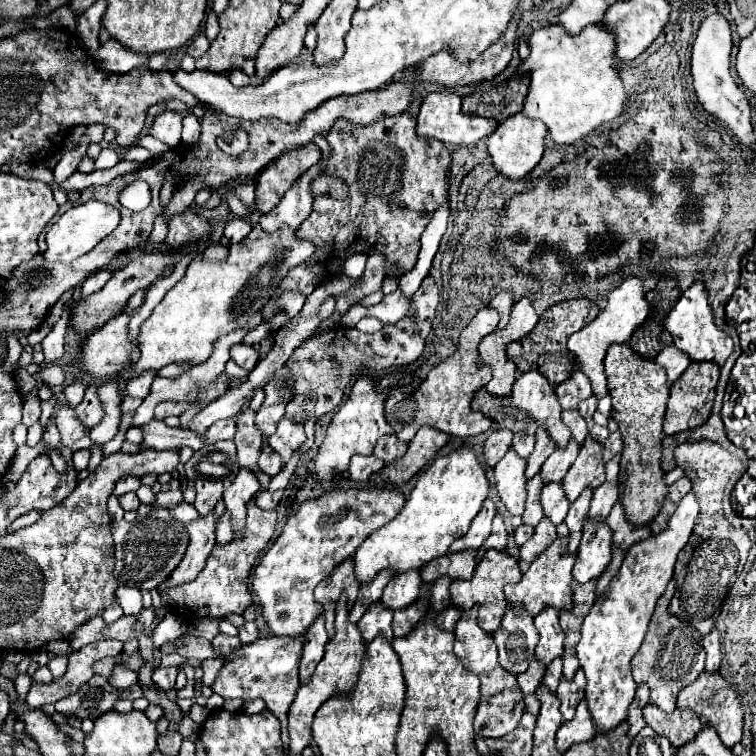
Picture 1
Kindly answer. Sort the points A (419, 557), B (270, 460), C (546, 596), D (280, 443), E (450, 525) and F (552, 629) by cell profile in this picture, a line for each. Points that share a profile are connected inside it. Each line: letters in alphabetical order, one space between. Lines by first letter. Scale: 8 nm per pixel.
A E
B
C
D
F

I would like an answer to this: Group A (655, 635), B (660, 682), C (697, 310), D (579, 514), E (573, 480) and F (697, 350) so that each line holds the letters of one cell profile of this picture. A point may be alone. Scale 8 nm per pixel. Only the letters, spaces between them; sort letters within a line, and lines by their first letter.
A B
C F
D
E

